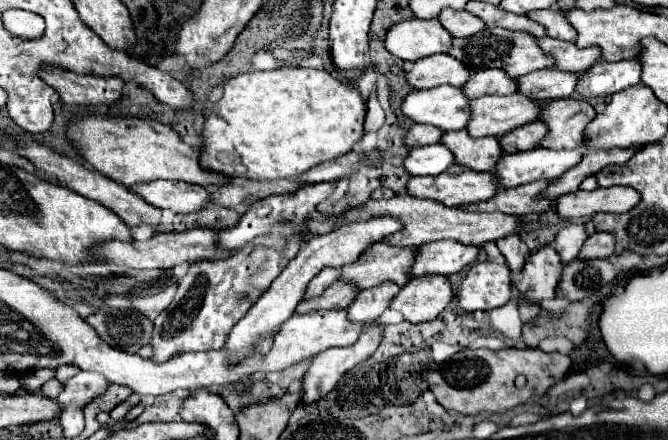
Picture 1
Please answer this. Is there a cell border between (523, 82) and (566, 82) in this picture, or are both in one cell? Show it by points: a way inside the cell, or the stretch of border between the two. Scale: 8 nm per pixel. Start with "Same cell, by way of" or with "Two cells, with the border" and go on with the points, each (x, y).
Same cell, by way of (546, 81)

